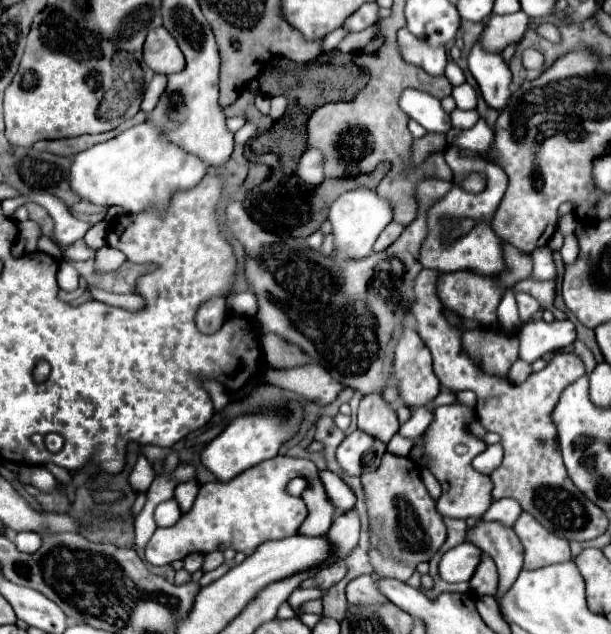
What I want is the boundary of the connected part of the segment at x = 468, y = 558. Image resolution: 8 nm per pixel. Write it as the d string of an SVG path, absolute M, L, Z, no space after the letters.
M466 541L464 545L458 545L448 553L444 553L438 567L440 577L448 583L470 581L476 567L480 565L480 559L482 559L482 551L476 545Z

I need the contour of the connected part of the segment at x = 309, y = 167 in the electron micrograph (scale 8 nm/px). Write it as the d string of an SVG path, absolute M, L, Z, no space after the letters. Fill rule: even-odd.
M308 149L300 159L296 175L310 185L320 185L324 181L324 155L320 149Z

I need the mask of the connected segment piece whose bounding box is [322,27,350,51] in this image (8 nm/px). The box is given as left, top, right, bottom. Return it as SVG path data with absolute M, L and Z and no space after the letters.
M338 27L336 31L328 33L328 35L324 37L324 49L322 49L322 51L330 51L330 49L334 49L334 47L336 47L348 33L350 33L350 31L346 31L344 27Z

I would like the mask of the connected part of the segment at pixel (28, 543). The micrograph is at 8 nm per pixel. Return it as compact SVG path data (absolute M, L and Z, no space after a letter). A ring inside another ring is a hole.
M24 531L24 533L16 533L14 535L14 543L24 553L36 553L40 549L40 545L42 545L42 537L38 533Z

